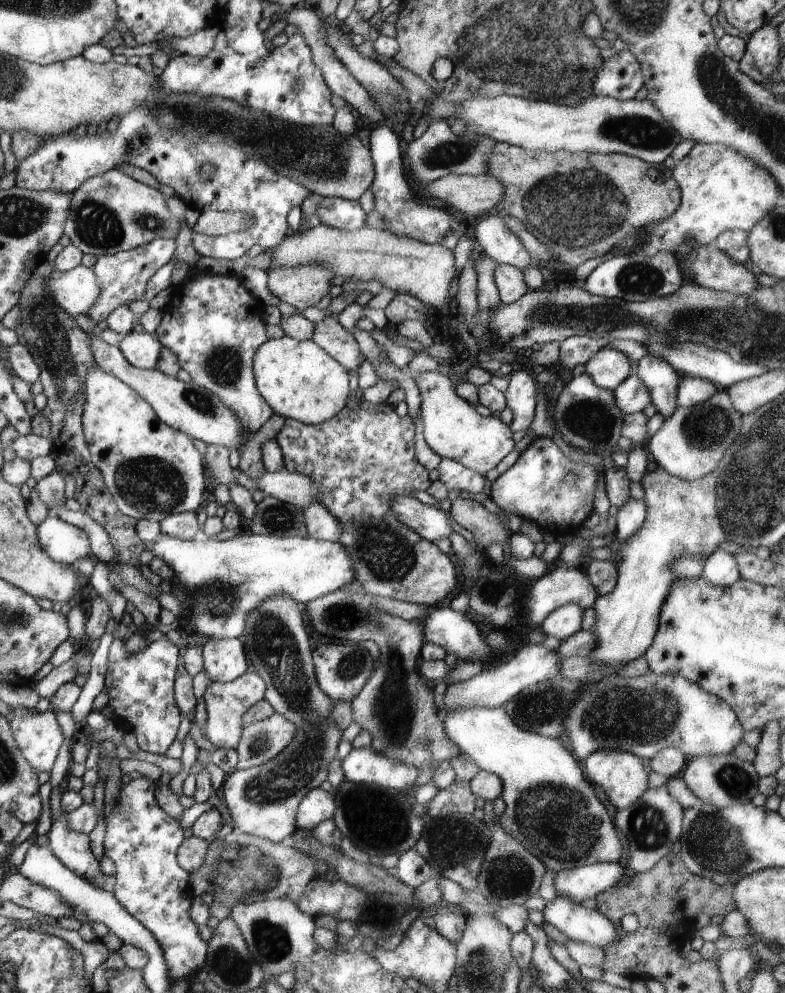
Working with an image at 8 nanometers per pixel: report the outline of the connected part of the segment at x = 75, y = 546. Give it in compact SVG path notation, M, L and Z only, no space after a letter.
M47 516L34 531L38 534L39 544L43 546L48 558L68 564L70 568L73 568L80 558L90 556L93 548L84 530L54 516Z

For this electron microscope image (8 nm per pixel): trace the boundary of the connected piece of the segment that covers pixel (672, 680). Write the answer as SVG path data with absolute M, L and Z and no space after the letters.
M650 672L640 677L620 677L615 674L598 680L579 693L565 723L567 730L564 738L580 760L603 749L627 751L644 760L652 759L669 747L680 750L688 760L701 755L731 755L746 734L735 710L726 701L688 681L680 673L656 675Z

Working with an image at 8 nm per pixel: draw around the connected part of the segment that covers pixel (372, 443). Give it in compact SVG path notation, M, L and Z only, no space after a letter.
M361 399L358 408L344 408L327 423L306 425L286 419L275 440L282 450L285 469L312 478L320 490L318 502L340 520L344 532L338 544L344 545L348 556L352 556L356 570L355 584L361 586L365 593L430 607L454 592L458 586L458 572L450 555L442 554L434 542L424 540L403 524L390 506L396 496L414 498L412 494L416 490L426 491L430 486L428 470L414 458L414 422L410 416L398 416L387 402L371 404Z

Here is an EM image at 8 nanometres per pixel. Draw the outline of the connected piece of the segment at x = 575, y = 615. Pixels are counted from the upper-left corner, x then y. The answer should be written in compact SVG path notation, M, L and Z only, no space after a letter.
M573 603L563 605L548 614L540 628L546 635L556 637L559 641L562 641L582 629L583 610Z

